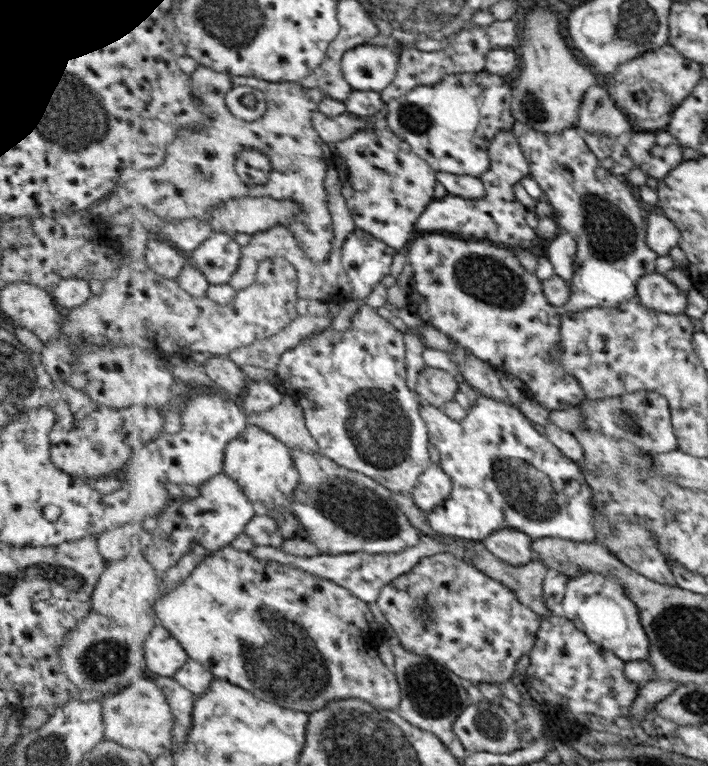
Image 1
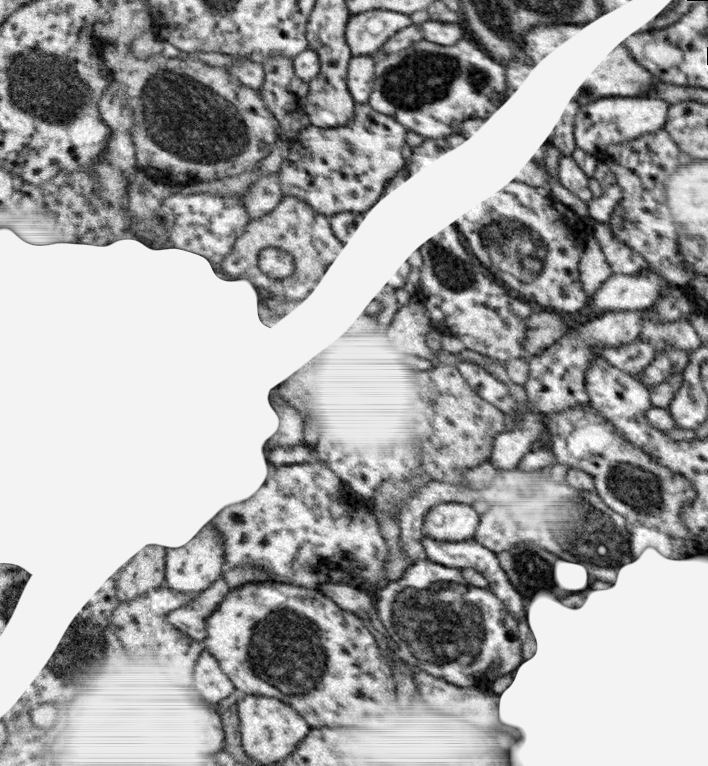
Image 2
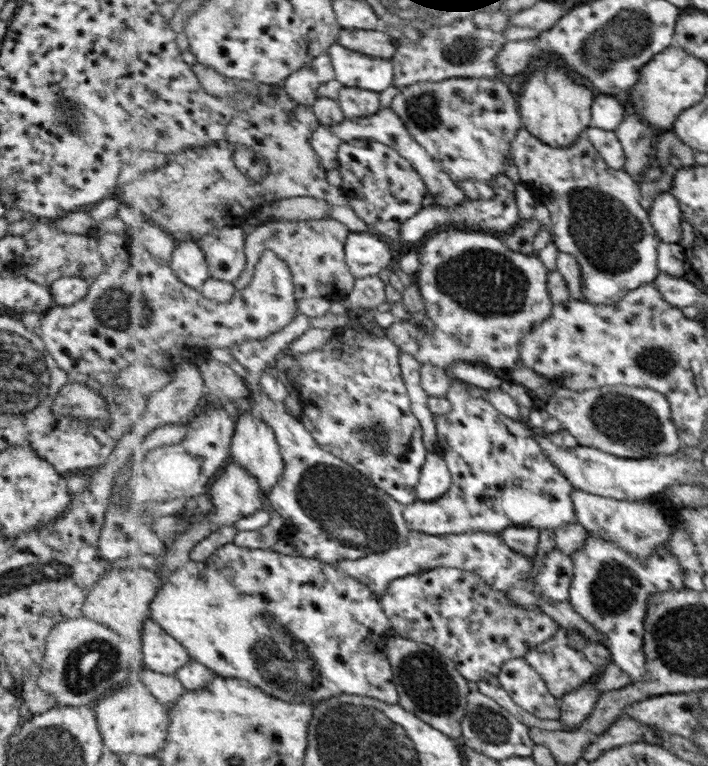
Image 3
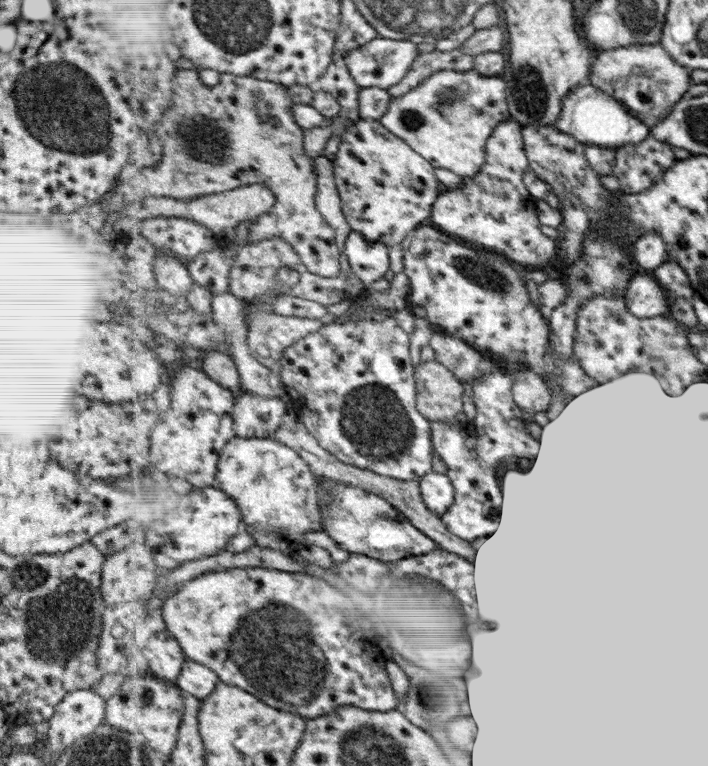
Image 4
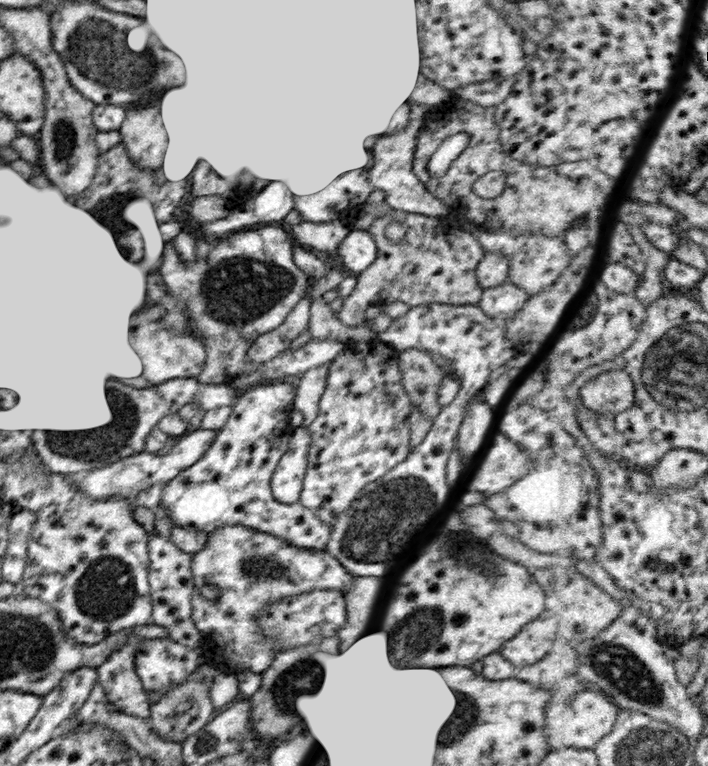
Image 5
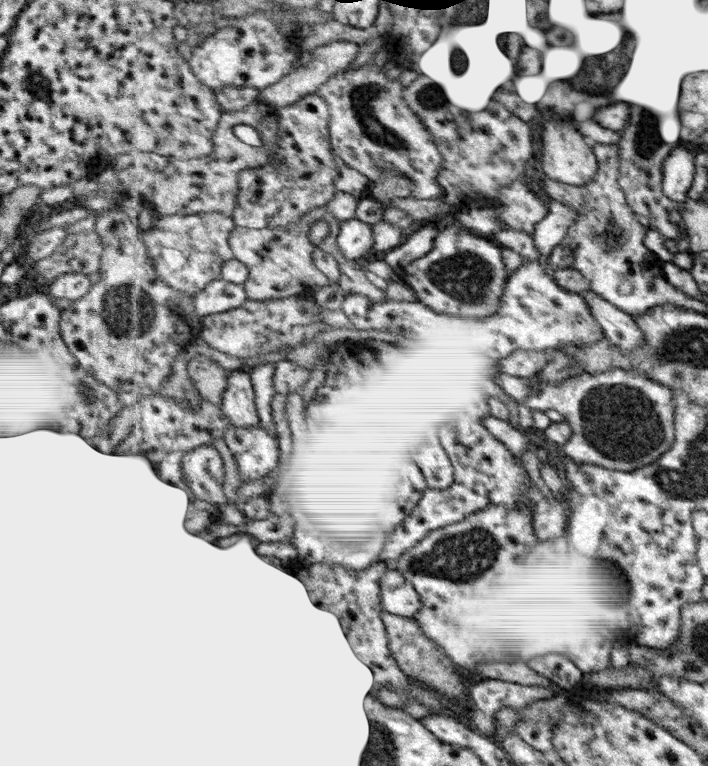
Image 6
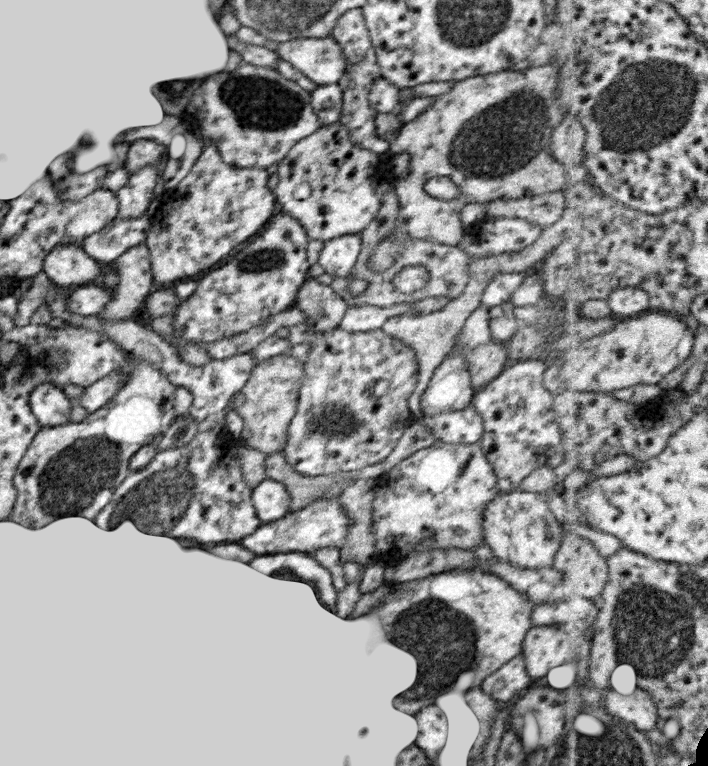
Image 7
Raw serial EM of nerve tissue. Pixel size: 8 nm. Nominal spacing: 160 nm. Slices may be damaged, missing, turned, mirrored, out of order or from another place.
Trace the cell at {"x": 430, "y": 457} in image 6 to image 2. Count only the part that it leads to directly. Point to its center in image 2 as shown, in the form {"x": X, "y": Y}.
{"x": 451, "y": 522}

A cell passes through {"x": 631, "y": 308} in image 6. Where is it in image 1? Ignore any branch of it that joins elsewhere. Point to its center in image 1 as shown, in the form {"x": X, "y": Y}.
{"x": 603, "y": 212}

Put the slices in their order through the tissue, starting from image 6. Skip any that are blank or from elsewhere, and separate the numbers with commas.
6, 5, 3, 1, 4, 7, 2

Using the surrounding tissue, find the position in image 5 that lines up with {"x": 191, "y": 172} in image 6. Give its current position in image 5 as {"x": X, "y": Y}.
{"x": 529, "y": 179}

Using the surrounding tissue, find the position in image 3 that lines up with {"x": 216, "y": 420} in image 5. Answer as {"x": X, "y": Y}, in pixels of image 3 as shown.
{"x": 503, "y": 414}

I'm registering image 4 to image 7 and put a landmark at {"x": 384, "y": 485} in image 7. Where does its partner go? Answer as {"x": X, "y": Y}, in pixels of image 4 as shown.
{"x": 323, "y": 485}

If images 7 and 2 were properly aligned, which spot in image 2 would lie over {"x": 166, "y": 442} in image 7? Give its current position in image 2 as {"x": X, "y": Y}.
{"x": 557, "y": 457}

